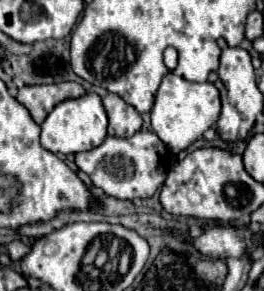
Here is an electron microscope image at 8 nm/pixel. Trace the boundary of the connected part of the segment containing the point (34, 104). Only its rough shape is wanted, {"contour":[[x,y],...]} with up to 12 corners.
{"contour":[[78,82],[24,86],[16,98],[42,124],[56,104],[80,98]]}

